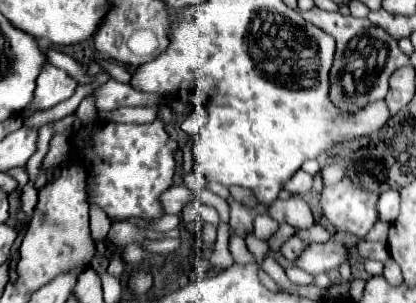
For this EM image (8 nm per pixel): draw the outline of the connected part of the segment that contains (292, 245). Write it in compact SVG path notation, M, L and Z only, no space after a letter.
M291 237L283 247L281 247L281 253L291 261L295 263L295 259L305 251L305 243L299 239L299 237Z

